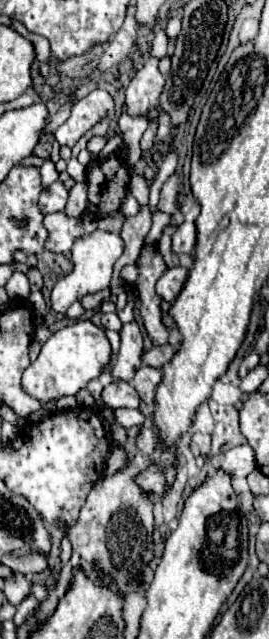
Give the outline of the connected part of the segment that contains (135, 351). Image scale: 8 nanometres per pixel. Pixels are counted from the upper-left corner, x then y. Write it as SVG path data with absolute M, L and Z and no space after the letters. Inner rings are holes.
M133 320L129 324L123 324L119 334L121 334L121 348L117 352L111 374L115 380L131 380L137 368L141 368L141 352L143 352L141 328Z

